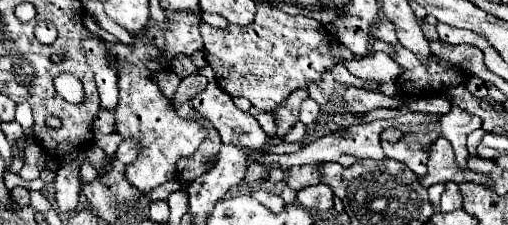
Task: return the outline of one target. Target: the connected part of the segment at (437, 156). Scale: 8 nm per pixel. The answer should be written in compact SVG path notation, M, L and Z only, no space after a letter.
M439 137L430 147L429 171L425 176L419 177L419 182L429 188L437 183L445 181L477 181L477 175L471 171L461 171L455 163L455 153L451 143L445 137Z

